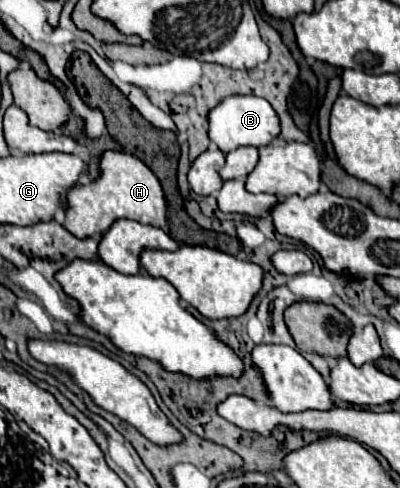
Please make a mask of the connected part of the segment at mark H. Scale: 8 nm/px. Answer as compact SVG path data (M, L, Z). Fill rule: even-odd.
M106 151L100 161L102 175L90 185L72 187L66 195L66 229L78 239L106 233L116 219L132 219L168 231L166 197L158 177L148 165L124 151Z

